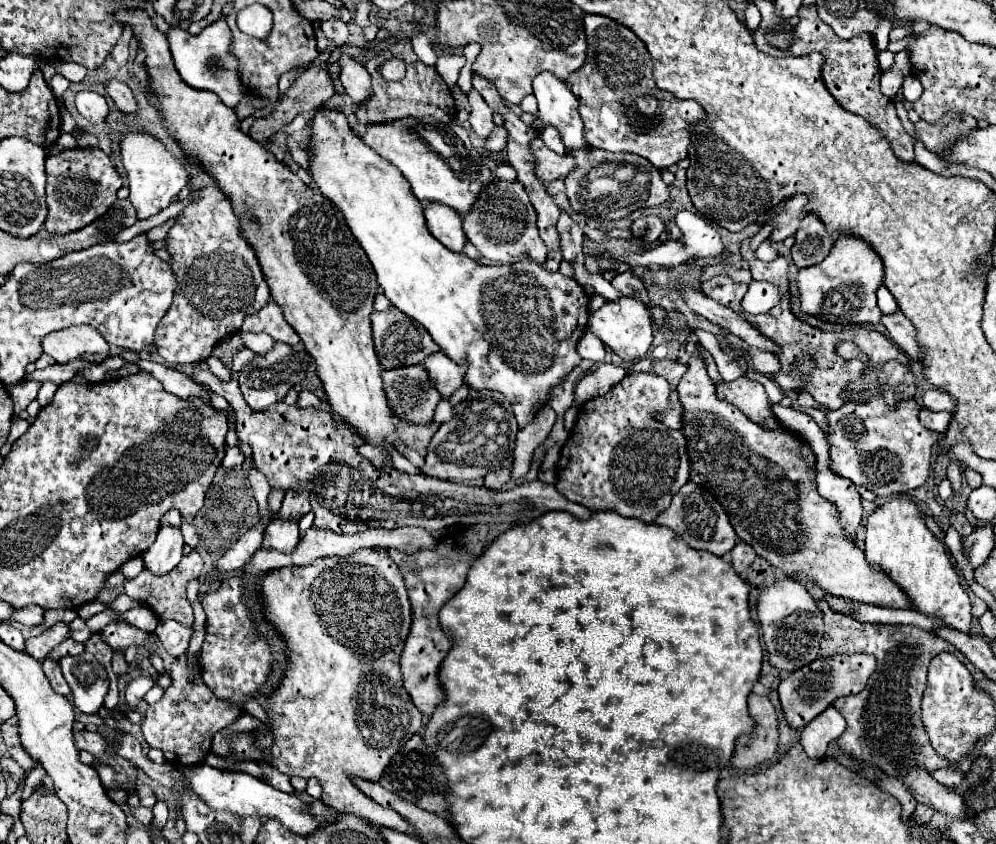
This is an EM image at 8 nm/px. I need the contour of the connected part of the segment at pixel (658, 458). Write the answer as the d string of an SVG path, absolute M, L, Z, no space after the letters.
M626 374L610 392L588 400L578 408L578 420L560 450L556 466L558 482L556 490L576 504L584 504L592 512L614 510L626 518L638 518L642 522L654 522L664 508L668 508L672 496L688 482L690 462L686 456L686 440L680 430L670 430L654 420L654 412L668 408L670 386L662 376L654 374Z

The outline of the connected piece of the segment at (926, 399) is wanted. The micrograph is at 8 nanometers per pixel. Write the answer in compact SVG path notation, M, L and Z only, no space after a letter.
M932 388L932 390L926 390L922 394L922 406L924 408L930 408L930 410L948 410L948 412L954 412L956 404L954 400L950 398L950 394L946 394L944 390L938 390L938 388Z

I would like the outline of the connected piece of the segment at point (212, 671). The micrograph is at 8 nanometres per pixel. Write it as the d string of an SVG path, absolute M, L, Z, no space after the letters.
M226 578L216 592L202 596L202 606L208 618L206 638L200 652L202 678L218 698L232 700L242 706L244 696L256 694L256 690L266 682L266 674L272 662L270 648L266 646L264 638L256 634L250 612L244 604L242 578Z

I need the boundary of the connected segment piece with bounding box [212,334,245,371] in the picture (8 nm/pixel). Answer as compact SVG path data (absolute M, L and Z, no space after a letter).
M239 334L227 336L225 340L220 341L213 348L212 356L221 360L226 368L230 371L232 358L237 354L238 350L245 348Z

